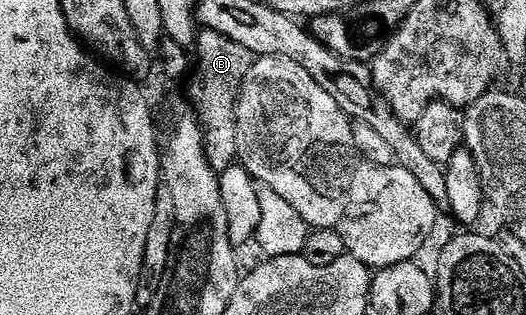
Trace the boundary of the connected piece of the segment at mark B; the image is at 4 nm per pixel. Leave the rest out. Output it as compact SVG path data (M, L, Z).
M206 28L199 30L194 52L196 52L196 57L194 53L192 82L188 85L186 97L192 106L192 112L200 120L200 127L204 132L206 159L215 173L222 174L238 161L236 100L242 83L250 71L254 56L241 44L228 39L226 35Z

